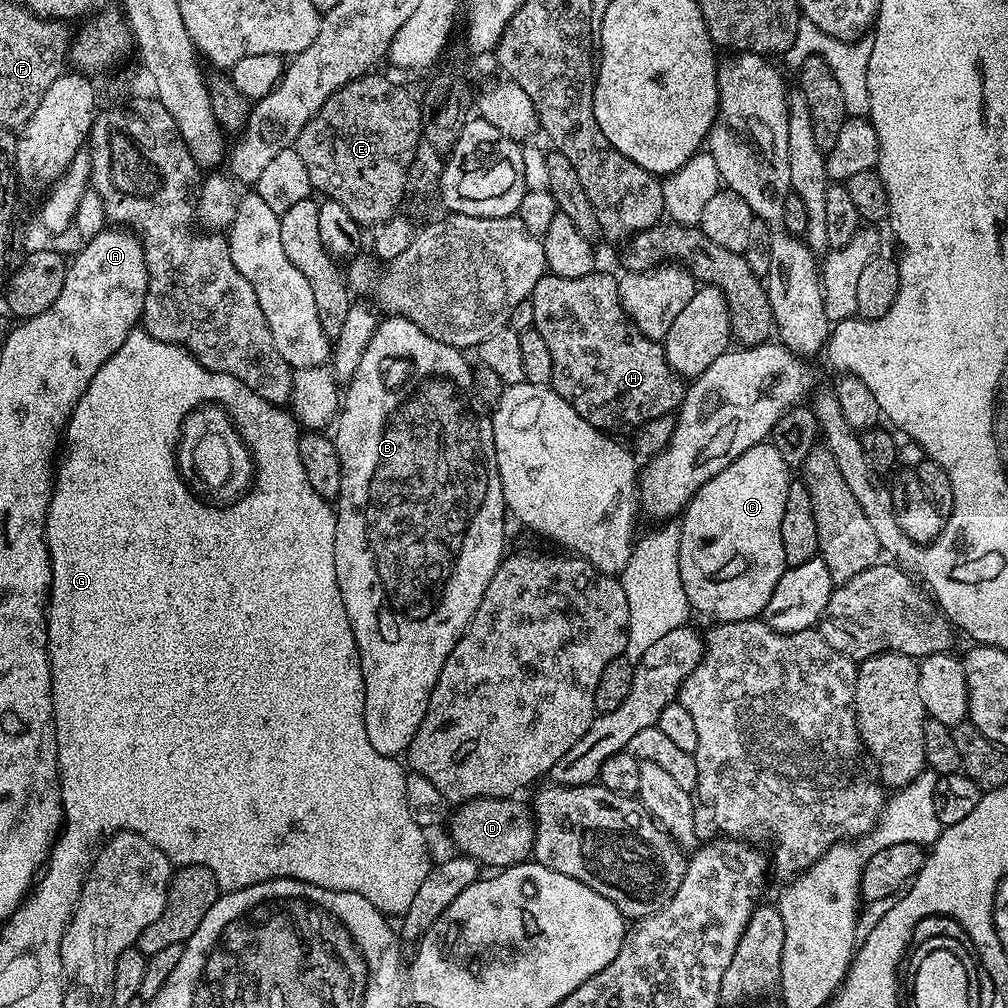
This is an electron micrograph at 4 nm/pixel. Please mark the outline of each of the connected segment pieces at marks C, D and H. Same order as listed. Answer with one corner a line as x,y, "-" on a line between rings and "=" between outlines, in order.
771,442
755,444
703,484
684,509
679,521
678,570
682,570
682,586
686,586
689,605
709,616
712,622
729,624
757,619
770,602
786,567
782,554
782,514
790,483
788,472
790,465
=
483,796
467,800
465,804
459,805
451,813
447,821
446,829
452,835
452,844
457,853
471,856
477,864
488,870
499,870
509,868
515,864
523,864
532,856
532,847
536,837
536,821
531,807
528,808
520,801
520,798
505,798
502,796
=
593,270
582,278
562,278
545,274
534,286
530,303
534,310
532,327
542,334
554,358
554,374
550,387
590,426
601,430
628,428
671,416
679,409
686,391
685,377
679,376
666,362
663,343
646,338
638,326
630,323
620,301
617,277

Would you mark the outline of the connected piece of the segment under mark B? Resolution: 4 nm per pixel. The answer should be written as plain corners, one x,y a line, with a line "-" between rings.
388,318
383,321
383,331
396,332
392,336
392,340
396,344
404,343
404,348
377,348
371,346
362,354
362,360
358,364
356,375
352,380
348,381
342,392
342,403
339,406
339,413
334,421
334,439
336,441
336,449
338,450
338,458
342,466
342,486
340,494
334,501
334,511
336,513
336,533
334,534
334,574
338,574
338,590
342,590
342,602
346,606
346,618
350,618
350,626
354,630
354,642
356,648
360,652
360,669
362,670
362,678
364,679
364,717
366,718
366,738
370,742
370,746
374,746
374,750
378,750
378,754
399,757
401,754
407,753
410,742
414,738
414,734
418,734
418,726
422,726
422,718
428,709
430,702
430,694
434,690
434,686
438,682
438,678
442,674
442,666
446,662
446,658
454,650
454,646
460,640
460,634
464,631
465,626
470,622
470,618
478,610
478,606
482,602
482,594
486,594
486,586
490,586
490,578
494,578
494,574
498,570
500,561
506,555
504,549
504,516
506,517
506,505
504,503
504,491
502,490
502,482
498,474
498,462
496,461
496,451
494,450
494,430
492,429
492,417
486,414
485,405
481,404
476,393
472,390
472,370
473,365
468,364
468,360
463,351
449,351
445,345
440,344
436,340
431,340
426,333
416,324
403,318

